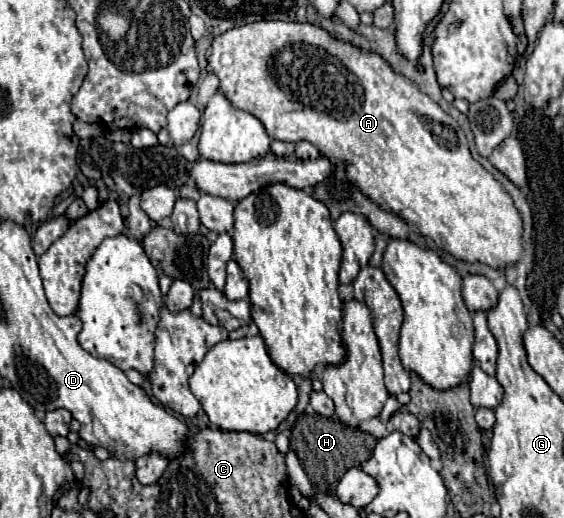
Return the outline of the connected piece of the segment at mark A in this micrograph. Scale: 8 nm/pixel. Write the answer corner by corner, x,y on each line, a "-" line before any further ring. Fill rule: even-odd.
260,20
260,22
252,22
252,24
244,24
238,28
232,28
224,34
218,34
212,40
210,46
210,56
208,56
208,72
216,74
220,80
220,92
230,100
230,104
234,108
240,108
244,112
254,114
266,128
268,136
272,140
284,140
284,142
312,142
326,158
332,158
332,162
336,162
336,166
340,166
346,176
370,198
374,200
378,206
382,206
384,210
394,210
400,216
404,216
404,220
418,228
418,232
422,236
428,236
438,250
452,254
454,258
462,260
462,262
482,262
488,264
490,268
496,270
504,270
506,266
514,266
520,262
522,258
522,218
518,208
514,206
512,196
504,190
504,186
478,162
472,158
470,150
468,150
468,140
464,136
464,132
460,130
460,126
456,124
456,120
446,114
434,100
430,100
424,92
418,90
418,86
414,86
406,76
396,74
384,60
382,56
374,54
374,52
362,52
360,48
336,40
332,38
324,28
314,26
314,24
300,24
300,22
282,22
282,20

